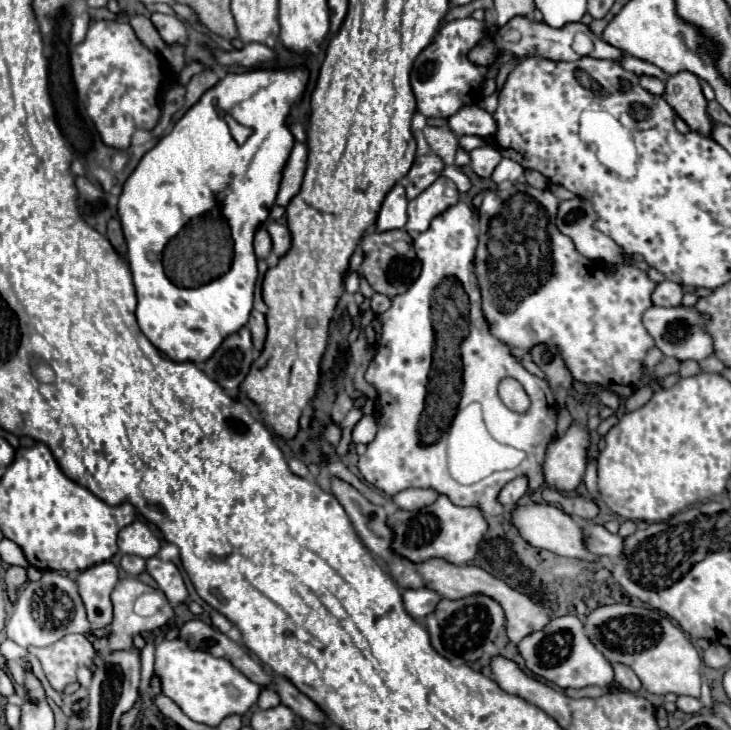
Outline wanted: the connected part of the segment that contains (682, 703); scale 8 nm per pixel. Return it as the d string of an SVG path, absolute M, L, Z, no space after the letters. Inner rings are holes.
M680 696L676 700L676 706L678 706L678 710L682 710L686 714L696 714L696 712L702 710L702 702L700 700L694 700L690 696Z

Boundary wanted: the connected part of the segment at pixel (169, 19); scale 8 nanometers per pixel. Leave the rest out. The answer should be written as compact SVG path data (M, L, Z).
M152 14L152 24L158 28L160 36L164 38L166 44L172 44L172 42L184 42L186 38L186 30L184 30L184 24L176 18L176 16L168 16L168 14Z

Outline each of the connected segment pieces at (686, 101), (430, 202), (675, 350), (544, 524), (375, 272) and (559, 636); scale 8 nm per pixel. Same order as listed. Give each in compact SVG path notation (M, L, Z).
M678 72L666 80L666 102L676 114L694 130L710 136L712 118L706 110L706 98L700 88L700 80L692 72Z
M440 176L432 186L428 186L418 198L408 202L406 230L410 233L424 232L430 226L430 220L454 206L460 200L458 188L446 176Z
M650 306L644 316L642 322L648 330L648 334L654 338L656 346L666 354L666 356L674 356L678 360L704 360L706 356L712 354L712 344L710 344L710 336L704 330L706 324L706 316L702 316L700 312L696 312L694 308L686 308L686 306L674 306L674 308L658 308L658 306Z
M536 502L516 506L512 510L512 524L518 528L518 534L536 548L544 548L560 556L596 560L596 556L590 556L590 552L586 552L586 546L582 540L582 528L578 528L578 522L562 508L556 508L552 504L536 504Z
M400 228L400 230L388 230L388 232L370 232L362 238L362 252L364 252L364 262L360 266L360 274L370 282L370 286L386 296L398 296L404 294L420 276L420 260L414 252L412 238L410 234Z
M576 616L552 618L544 630L526 636L518 644L518 650L534 676L554 682L560 688L610 688L614 684L612 664L590 644L590 640L586 640L586 634L582 632L582 622Z

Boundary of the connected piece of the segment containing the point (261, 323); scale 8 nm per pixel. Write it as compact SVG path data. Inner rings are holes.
M252 310L250 320L248 320L246 326L248 326L250 332L252 332L254 348L256 348L256 350L262 350L264 340L266 340L266 320L264 320L264 314L258 312L258 310Z

